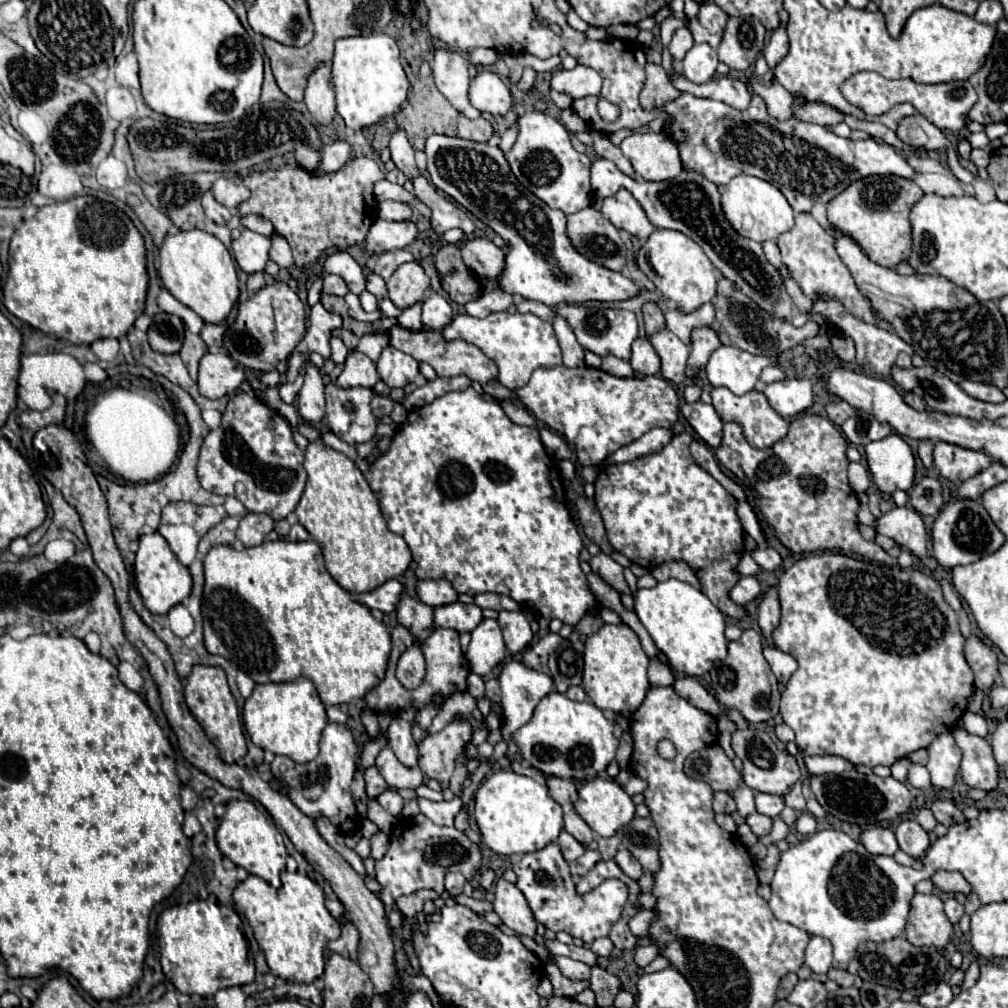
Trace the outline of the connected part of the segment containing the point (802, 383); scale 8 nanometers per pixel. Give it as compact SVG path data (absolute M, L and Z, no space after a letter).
M784 379L762 391L770 407L782 417L794 417L812 405L812 383L808 379Z

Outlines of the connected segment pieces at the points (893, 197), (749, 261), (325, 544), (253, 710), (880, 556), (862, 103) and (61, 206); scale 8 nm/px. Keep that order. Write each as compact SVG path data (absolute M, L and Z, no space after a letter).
M872 175L854 181L826 205L828 223L842 235L854 239L870 261L892 269L902 263L910 253L912 227L908 215L912 205L922 195L922 189L912 179L902 179L894 175Z
M596 159L592 163L590 183L592 183L594 193L600 197L610 197L618 189L626 187L628 191L634 193L634 197L640 201L640 205L648 213L648 219L656 227L674 229L692 237L708 255L708 259L714 263L714 267L720 269L724 277L734 281L742 293L754 299L760 305L760 309L784 321L792 315L792 299L786 293L786 287L782 285L776 269L766 261L762 245L752 239L740 237L724 219L716 183L686 169L676 179L660 181L660 183L652 183L644 179L630 179L624 173L620 173L618 167L608 159Z
M314 441L306 447L306 461L304 461L304 469L308 473L308 481L306 481L306 489L304 495L296 507L296 515L300 525L310 533L310 537L322 547L324 559L326 559L326 569L328 573L350 593L366 593L370 589L380 587L384 581L400 577L410 561L410 549L406 545L406 541L388 531L386 527L386 519L380 513L378 507L378 499L374 497L374 493L370 491L366 479L362 472L344 453L334 451L330 447L324 445L324 441Z
M304 677L288 683L256 685L244 703L242 721L256 747L290 757L296 763L308 763L318 755L320 735L328 723L324 703L316 693L314 683Z
M840 399L826 403L824 409L826 409L830 419L818 417L818 415L802 415L790 423L790 431L784 439L780 439L774 447L764 449L764 451L756 451L754 447L748 445L748 441L742 435L740 425L726 423L724 425L724 441L722 441L724 445L720 443L720 447L716 449L716 457L724 467L732 467L732 455L738 457L738 465L744 473L744 481L752 483L752 487L756 487L760 511L764 513L766 521L776 529L776 535L782 541L782 545L786 545L790 551L796 551L796 553L842 551L846 555L856 553L856 555L866 557L868 561L876 561L876 563L884 563L888 567L894 567L898 565L897 559L890 557L874 541L866 541L858 531L858 517L856 517L858 497L852 491L852 487L848 485L848 477L846 477L846 469L850 463L846 457L848 443L842 437L840 429L834 427L834 423L842 425L850 415L856 415L856 409L850 407L846 401L840 401Z
M860 71L858 75L852 75L850 79L846 79L846 83L842 83L840 91L848 103L862 109L866 115L876 115L876 117L890 111L890 107L898 103L912 103L916 111L920 111L926 119L930 119L930 123L946 131L960 131L966 125L970 107L974 107L974 103L978 101L978 95L968 81L920 85L910 79L888 81L873 71Z
M74 197L40 207L38 213L14 231L8 253L8 277L4 283L4 307L32 327L68 339L76 345L90 345L96 339L124 337L142 313L146 301L148 273L144 239L128 215L112 203L96 197Z

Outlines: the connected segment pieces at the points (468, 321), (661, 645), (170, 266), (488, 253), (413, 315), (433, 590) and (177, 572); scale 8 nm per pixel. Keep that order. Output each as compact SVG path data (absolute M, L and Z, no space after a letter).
M492 313L484 319L470 315L458 315L450 325L442 329L446 341L462 339L476 345L484 355L488 355L500 367L500 383L508 389L520 389L528 383L530 375L538 367L554 367L562 363L562 353L552 329L552 323L538 319L536 315L522 313Z
M668 579L650 589L638 589L634 601L638 619L650 633L656 647L666 655L674 671L700 677L710 671L716 659L726 657L728 641L724 637L724 615L700 589L678 579Z
M200 229L178 231L174 235L168 233L160 247L158 259L162 287L166 287L180 303L196 311L208 323L222 323L228 317L240 295L236 265L228 249L214 235Z
M474 237L462 243L462 259L468 269L472 269L478 277L496 281L504 267L504 253L492 241Z
M420 303L408 307L402 311L402 315L398 317L398 325L408 329L408 331L420 331L422 329L422 321L420 321Z
M446 579L418 581L416 583L416 593L418 593L418 599L422 603L430 605L430 607L448 605L448 603L454 603L458 599L458 593L454 591L450 581L446 581Z
M158 531L140 537L134 573L136 573L136 589L150 613L164 615L170 611L170 607L182 603L190 595L190 589L192 589L190 571L176 559L176 555L170 551L166 539Z

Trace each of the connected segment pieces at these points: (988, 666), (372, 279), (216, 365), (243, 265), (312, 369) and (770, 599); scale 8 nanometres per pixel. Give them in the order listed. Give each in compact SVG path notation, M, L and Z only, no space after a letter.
M968 637L964 645L964 657L974 673L974 685L978 689L990 689L998 677L996 653L978 637Z
M370 273L366 277L366 291L370 291L372 295L376 295L376 299L384 299L388 295L384 279L380 275L376 275L376 273Z
M206 353L200 361L198 387L206 399L220 399L234 393L244 381L244 369L226 353Z
M244 229L240 239L232 241L232 251L236 257L238 267L244 273L256 273L264 271L268 263L268 251L270 251L270 237L258 235L250 229Z
M314 363L308 365L304 387L298 393L298 413L306 423L320 423L324 417L324 383Z
M774 587L766 591L766 595L762 597L762 601L758 605L758 623L760 623L762 635L766 637L768 645L774 645L772 631L780 623L780 601L778 601L778 593Z

